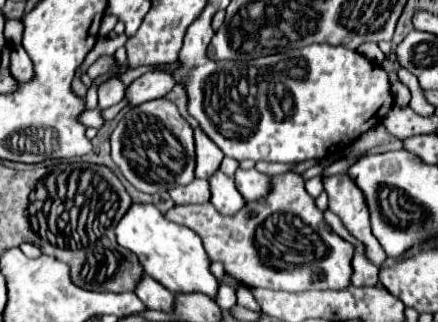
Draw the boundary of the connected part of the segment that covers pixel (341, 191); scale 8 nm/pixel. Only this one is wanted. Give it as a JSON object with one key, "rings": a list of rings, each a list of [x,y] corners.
{"rings":[[[347,174],[329,176],[323,180],[323,184],[329,194],[329,210],[335,212],[341,218],[343,226],[351,232],[351,236],[365,246],[365,256],[375,266],[381,266],[387,260],[387,256],[377,238],[371,234],[369,210],[361,190]]]}

